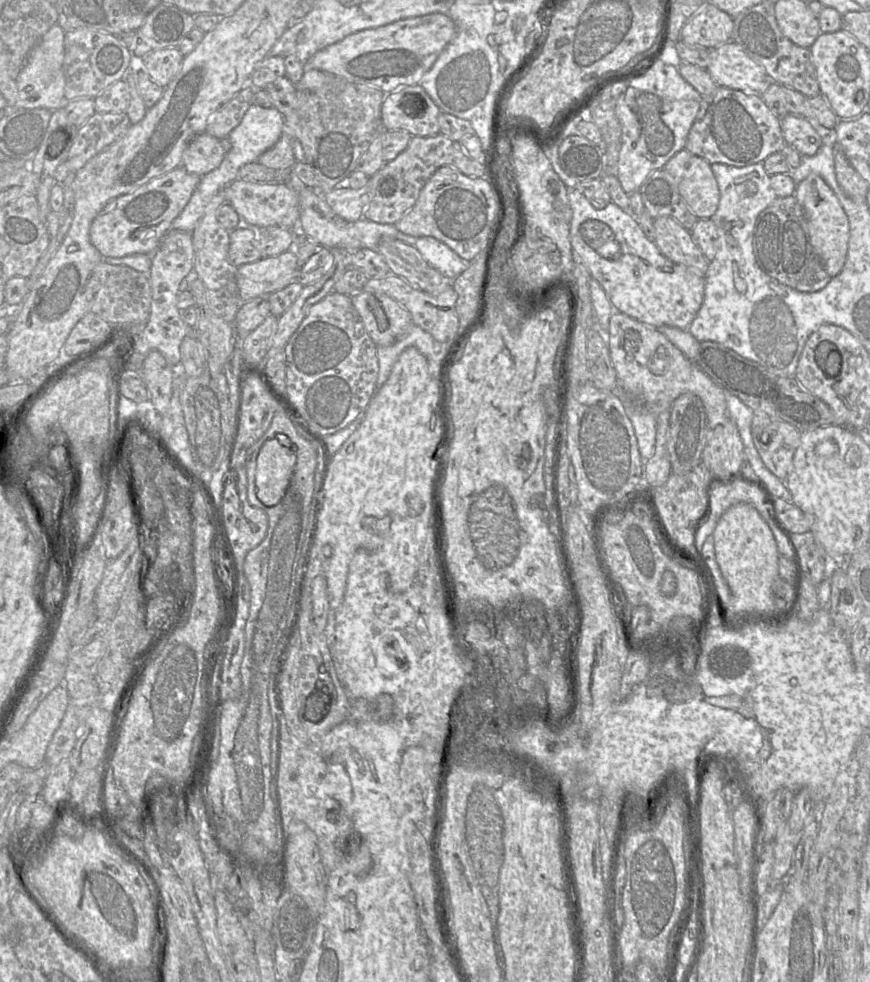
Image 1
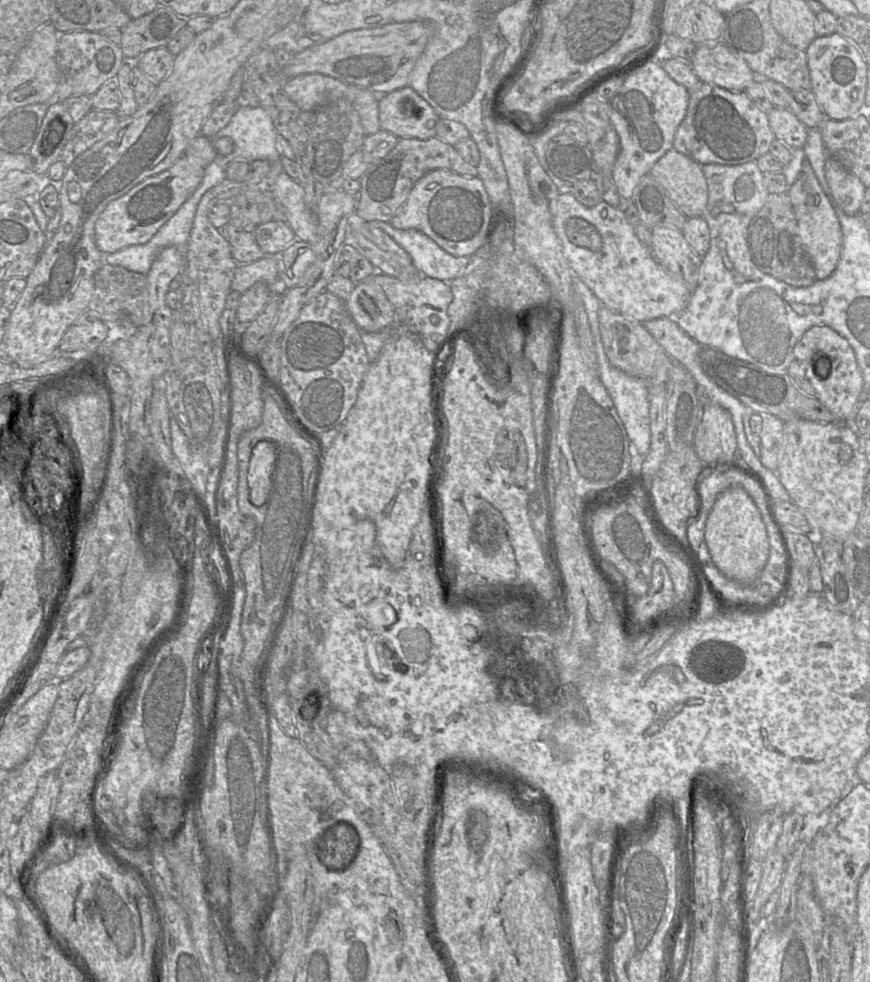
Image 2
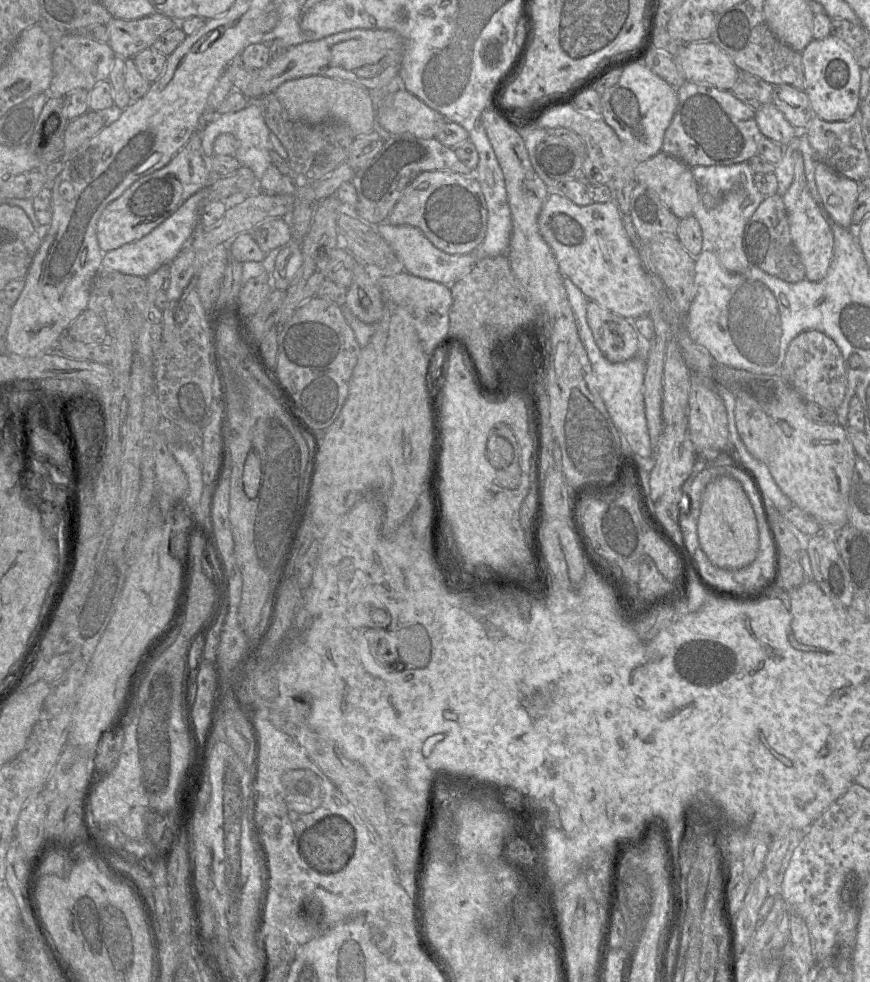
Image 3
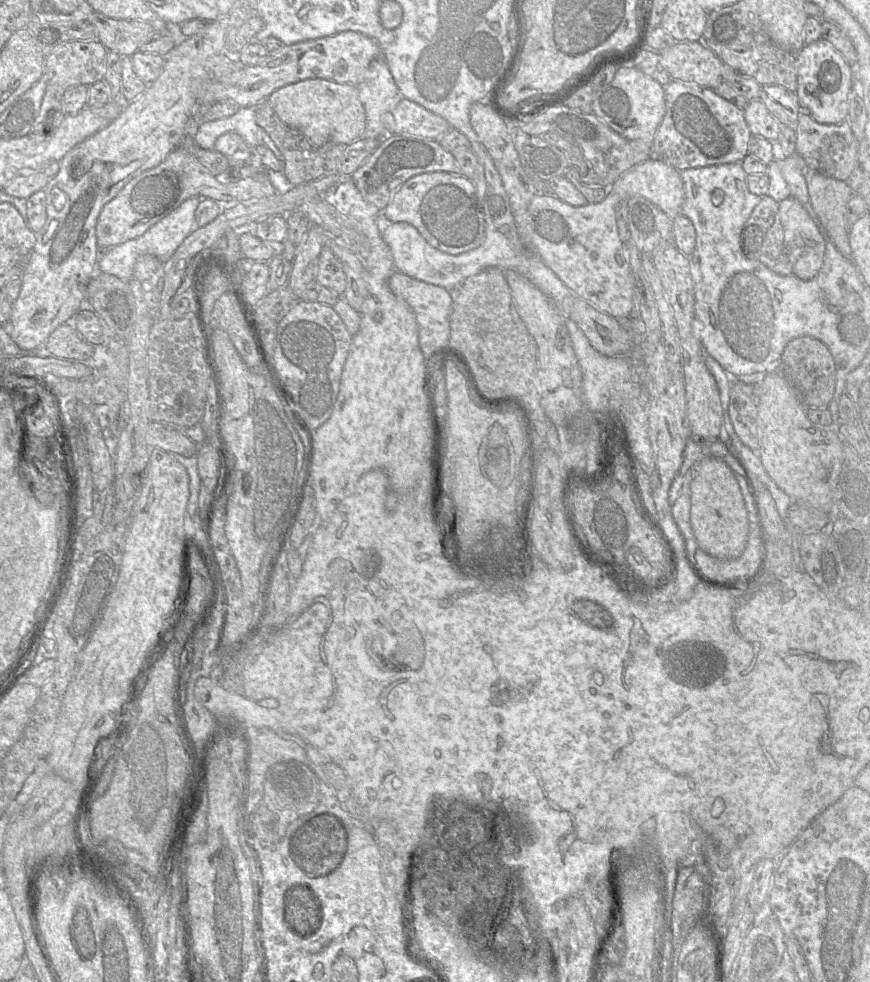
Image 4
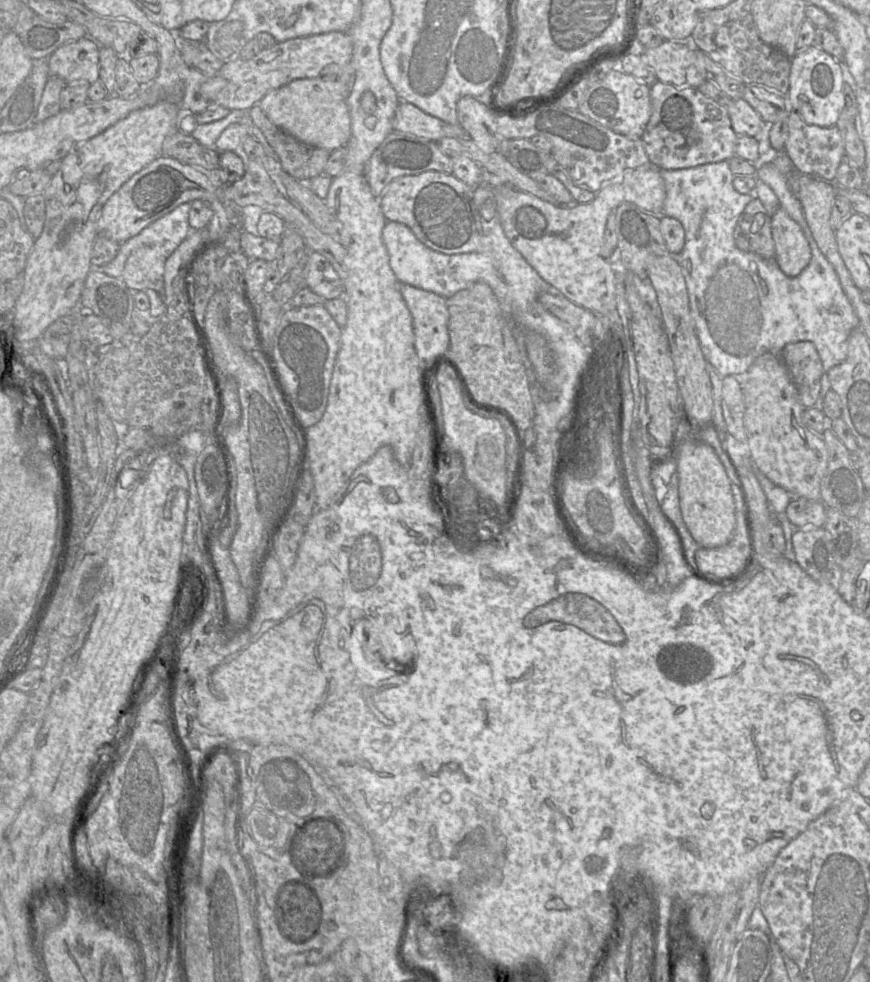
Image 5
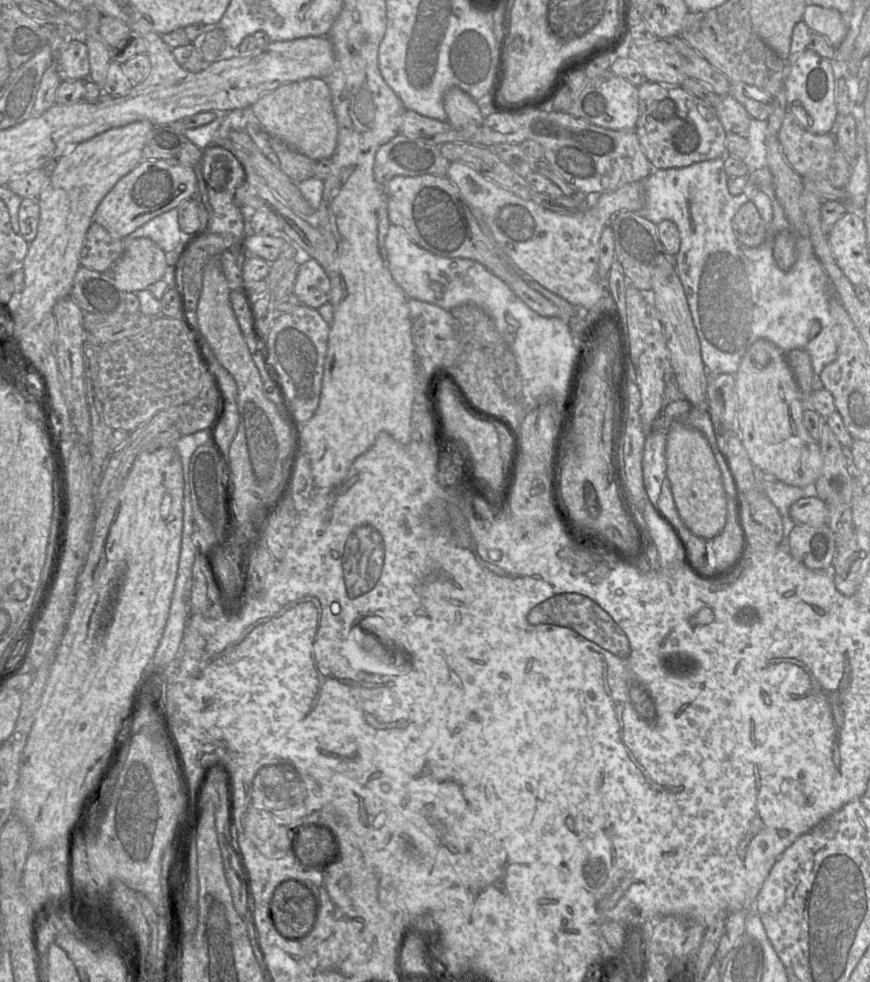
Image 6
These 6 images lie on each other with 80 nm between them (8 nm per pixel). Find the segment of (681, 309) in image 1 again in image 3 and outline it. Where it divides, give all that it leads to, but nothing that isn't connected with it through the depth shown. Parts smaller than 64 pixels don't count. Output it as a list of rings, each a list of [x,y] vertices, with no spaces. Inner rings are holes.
[[[550,193],[538,216],[538,227],[562,275],[569,278],[590,301],[628,320],[648,316],[654,308],[660,308],[661,294],[667,292],[667,288],[658,275],[650,275],[644,270],[637,248],[624,228],[615,198],[606,203],[593,202],[587,206],[578,206],[560,193]]]

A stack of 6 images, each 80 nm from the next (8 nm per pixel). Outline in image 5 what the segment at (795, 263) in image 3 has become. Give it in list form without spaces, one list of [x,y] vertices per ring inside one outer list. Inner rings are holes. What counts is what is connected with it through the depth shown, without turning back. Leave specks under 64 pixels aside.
[[[759,199],[749,202],[739,216],[734,230],[737,248],[764,259],[775,260],[771,221],[772,217]]]

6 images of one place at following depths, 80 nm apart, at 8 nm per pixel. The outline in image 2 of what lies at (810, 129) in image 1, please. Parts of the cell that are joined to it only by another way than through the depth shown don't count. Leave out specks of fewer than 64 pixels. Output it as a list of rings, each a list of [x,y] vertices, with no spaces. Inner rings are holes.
[[[775,107],[767,116],[775,139],[791,149],[803,148],[808,128],[789,109]]]

